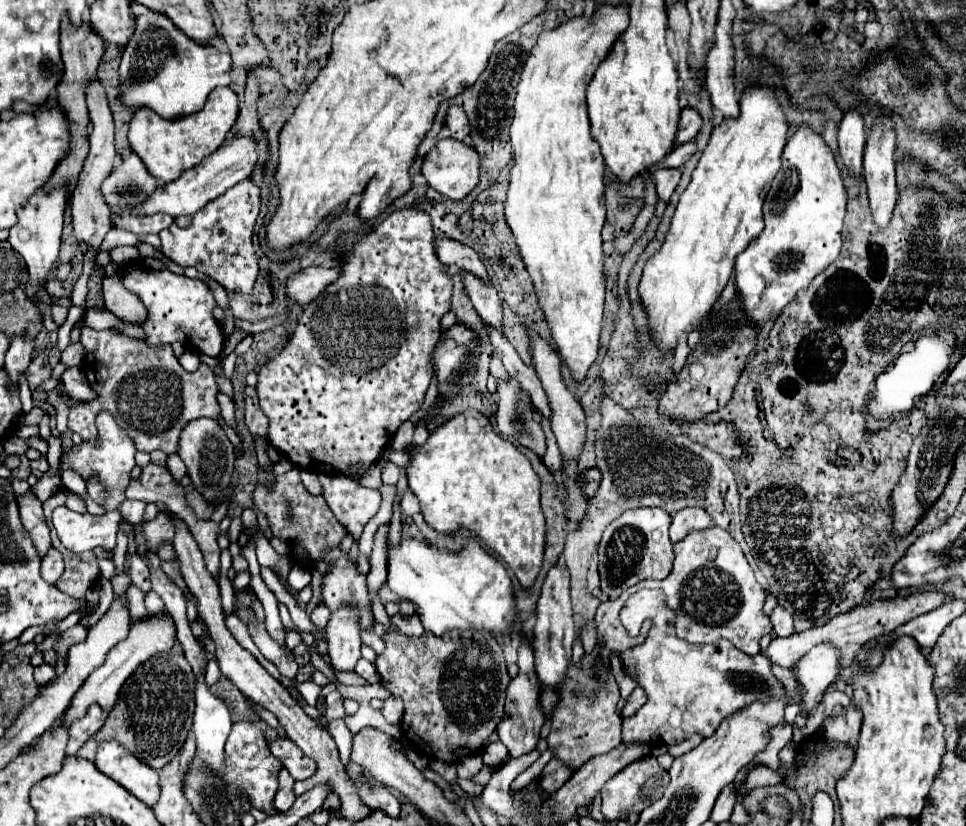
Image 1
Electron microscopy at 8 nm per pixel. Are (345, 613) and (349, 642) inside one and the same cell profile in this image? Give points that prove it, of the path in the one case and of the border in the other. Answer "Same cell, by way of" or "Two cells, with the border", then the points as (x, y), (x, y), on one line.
Same cell, by way of (345, 628)

